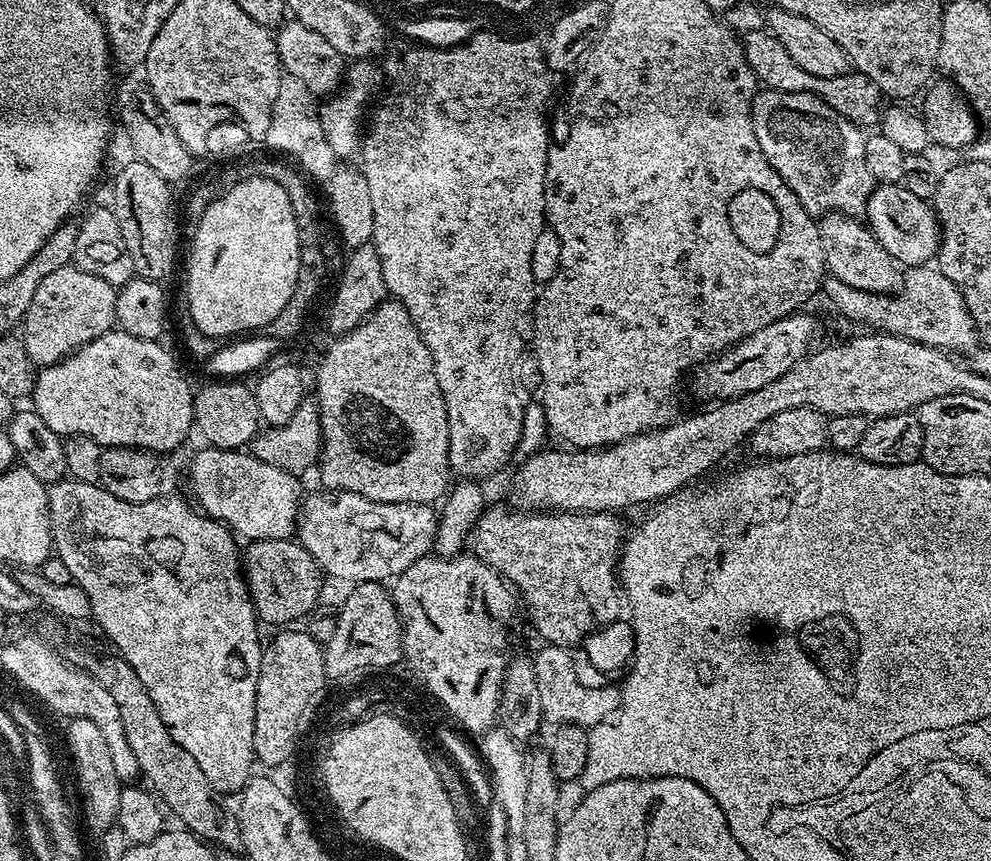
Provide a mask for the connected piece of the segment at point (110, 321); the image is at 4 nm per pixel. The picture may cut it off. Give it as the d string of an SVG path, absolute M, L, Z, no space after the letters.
M75 266L54 270L54 274L46 274L46 278L38 282L38 290L34 290L34 299L30 302L30 310L26 310L22 325L24 349L33 364L40 368L49 368L59 360L65 360L71 352L77 352L82 346L94 342L94 338L113 331L116 324L117 291L110 282L98 278L98 274L90 274Z

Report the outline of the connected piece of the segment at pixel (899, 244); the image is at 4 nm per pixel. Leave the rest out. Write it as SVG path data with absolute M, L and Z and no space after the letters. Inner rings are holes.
M879 184L867 203L865 219L879 244L903 267L927 265L937 255L940 225L931 203L906 190L903 184Z

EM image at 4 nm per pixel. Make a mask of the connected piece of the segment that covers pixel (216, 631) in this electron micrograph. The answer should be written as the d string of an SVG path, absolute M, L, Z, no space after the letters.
M65 478L55 480L47 485L48 505L50 506L50 530L52 531L52 546L57 557L66 562L66 567L72 575L72 583L77 584L86 594L92 611L91 619L96 620L98 627L104 631L104 636L113 644L115 655L120 656L138 674L142 686L146 686L146 694L150 694L154 706L158 706L158 714L162 714L162 722L166 724L166 730L170 730L170 738L191 754L194 762L198 762L202 774L206 774L206 782L210 782L213 793L233 792L239 794L254 775L252 764L257 763L254 750L254 710L256 709L256 695L258 694L258 674L260 673L260 654L262 651L262 639L260 640L260 628L256 607L248 593L248 585L244 583L242 571L242 552L236 549L237 537L225 524L197 510L189 501L180 496L167 496L161 494L150 502L135 504L134 502L122 502L122 498L114 498L99 483L91 484L81 480Z

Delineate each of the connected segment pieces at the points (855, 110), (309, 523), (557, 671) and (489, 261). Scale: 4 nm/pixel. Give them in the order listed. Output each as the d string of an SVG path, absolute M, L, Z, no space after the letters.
M764 28L743 33L742 43L752 73L765 89L774 92L809 92L822 98L822 102L838 110L838 114L845 116L852 124L879 125L882 115L880 91L878 86L874 86L874 82L870 82L870 78L866 78L861 72L849 70L834 78L818 78L814 74L806 74L806 70L802 70L802 66L798 66L798 62L790 58L786 46L782 46L782 42L778 42L778 38L774 38L774 34Z
M319 491L303 497L298 542L311 554L325 577L345 580L348 586L388 582L432 552L438 523L433 505L374 502L353 492Z
M543 645L540 648L538 654L533 655L533 668L547 725L570 724L591 729L605 723L619 711L621 689L617 685L614 687L613 684L607 684L600 689L586 689L576 678L569 649L552 645Z
M488 30L477 32L459 47L412 46L400 64L400 73L392 89L376 109L371 109L372 125L369 128L367 125L358 148L358 168L366 178L366 186L370 186L370 202L374 205L374 230L370 243L378 250L378 259L382 261L382 278L388 287L387 295L406 306L422 342L426 342L430 350L450 426L448 467L453 477L465 480L480 482L485 479L483 476L492 476L499 468L506 467L524 432L524 408L519 398L512 396L512 371L524 352L524 344L526 348L526 337L532 331L532 313L538 295L538 283L532 273L532 255L536 252L540 231L546 228L544 179L550 141L544 107L548 104L548 76L548 57L541 45L539 48L532 40L507 40Z

